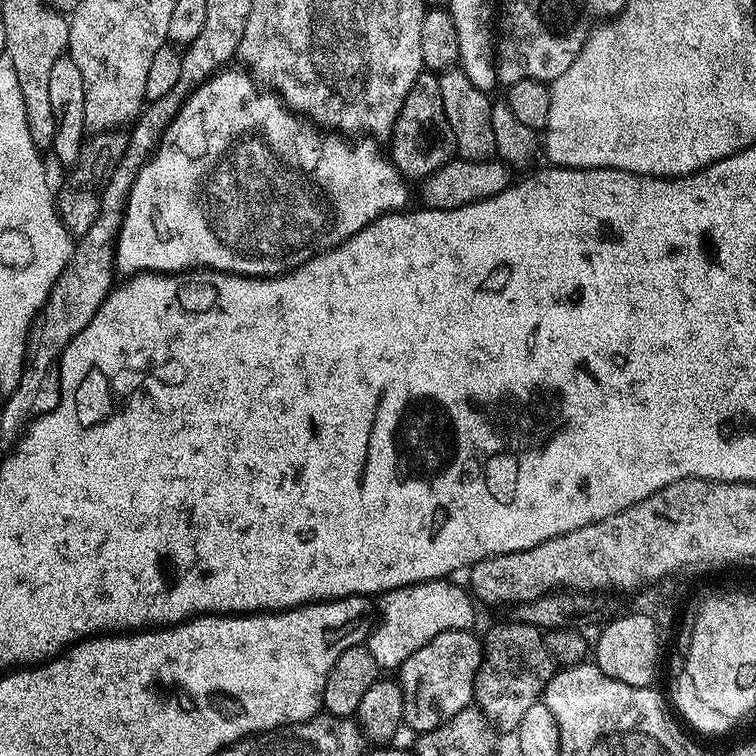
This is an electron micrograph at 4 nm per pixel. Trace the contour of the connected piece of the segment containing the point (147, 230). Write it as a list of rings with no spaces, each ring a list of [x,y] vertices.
[[[221,70],[215,76],[200,84],[189,94],[170,126],[162,134],[155,152],[140,168],[134,186],[124,207],[124,222],[120,227],[120,237],[116,239],[116,267],[124,274],[158,272],[178,274],[183,270],[194,270],[199,266],[219,272],[234,272],[237,276],[283,276],[285,272],[302,266],[310,258],[336,248],[343,240],[350,239],[358,230],[365,228],[371,220],[405,207],[409,185],[400,172],[385,155],[379,154],[372,142],[358,142],[351,148],[347,139],[336,134],[325,134],[317,125],[305,122],[294,112],[287,110],[279,97],[258,91],[258,86],[245,71]]]

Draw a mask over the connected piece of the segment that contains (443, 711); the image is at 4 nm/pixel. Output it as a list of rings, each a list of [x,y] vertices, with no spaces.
[[[450,630],[446,634],[438,634],[438,638],[430,638],[430,642],[422,646],[422,650],[414,650],[414,654],[410,654],[410,658],[406,658],[406,662],[400,664],[398,683],[404,699],[404,724],[412,727],[413,733],[434,730],[442,722],[454,718],[458,710],[469,707],[473,703],[474,678],[478,674],[478,666],[484,657],[481,637],[475,636],[474,633],[475,631],[472,630],[466,632]]]

